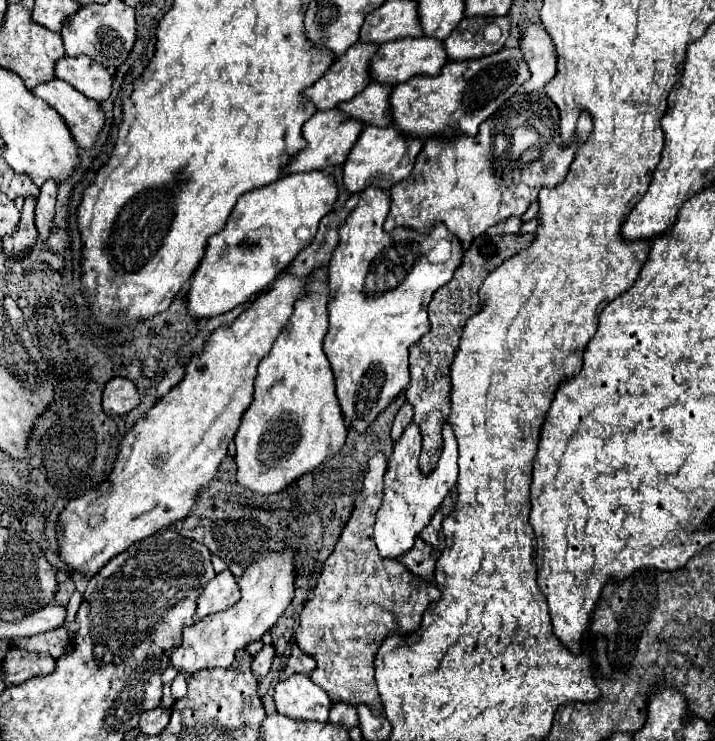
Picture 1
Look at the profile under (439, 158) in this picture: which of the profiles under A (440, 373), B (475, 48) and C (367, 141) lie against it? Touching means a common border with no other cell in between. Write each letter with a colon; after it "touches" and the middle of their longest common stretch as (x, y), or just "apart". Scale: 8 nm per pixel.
A: touches (473, 239)
B: apart
C: touches (411, 171)

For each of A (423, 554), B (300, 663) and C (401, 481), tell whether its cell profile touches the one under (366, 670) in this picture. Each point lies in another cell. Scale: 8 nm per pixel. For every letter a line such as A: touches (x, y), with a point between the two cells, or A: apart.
A: touches (412, 572)
B: touches (308, 655)
C: touches (375, 516)

